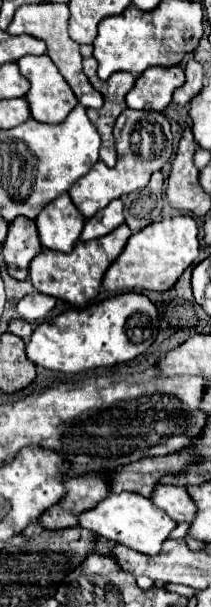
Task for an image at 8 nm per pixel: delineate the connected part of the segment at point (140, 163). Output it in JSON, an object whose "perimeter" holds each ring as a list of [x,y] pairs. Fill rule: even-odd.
{"perimeter":[[[125,108],[121,116],[117,118],[113,134],[115,134],[115,146],[117,146],[117,166],[107,168],[103,162],[97,162],[89,170],[89,174],[79,178],[79,182],[75,182],[75,186],[71,186],[69,190],[73,204],[85,218],[91,218],[97,210],[105,208],[111,200],[147,186],[151,174],[161,170],[163,164],[169,162],[173,154],[171,124],[161,112]]]}

